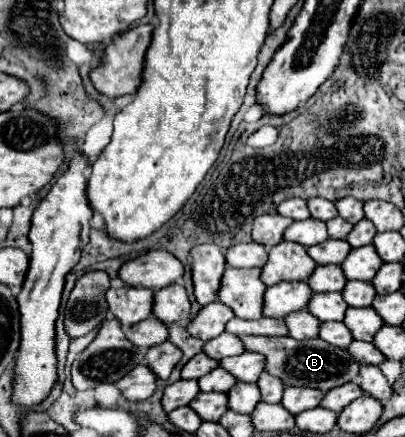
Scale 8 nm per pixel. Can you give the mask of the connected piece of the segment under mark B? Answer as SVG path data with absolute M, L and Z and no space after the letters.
M242 335L240 341L244 343L246 351L254 351L266 357L264 369L278 377L284 387L314 387L326 393L336 385L344 385L348 381L356 381L356 373L360 365L348 357L346 349L328 345L320 339L304 339L296 341L292 337L256 337L256 335Z

